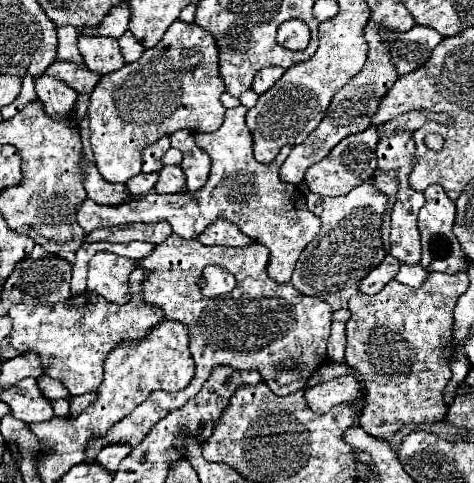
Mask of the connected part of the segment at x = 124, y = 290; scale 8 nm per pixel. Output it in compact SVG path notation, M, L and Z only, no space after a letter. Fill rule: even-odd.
M96 252L88 264L88 292L118 304L128 302L128 276L134 268L134 260L110 252Z

